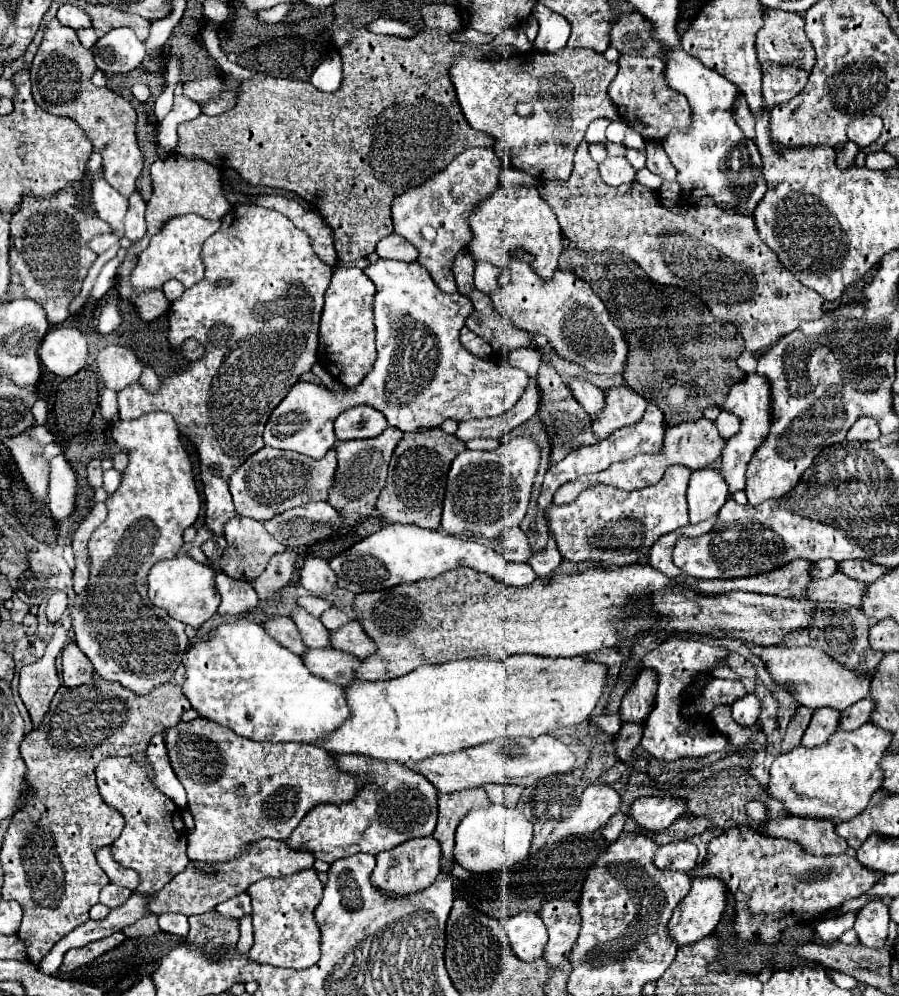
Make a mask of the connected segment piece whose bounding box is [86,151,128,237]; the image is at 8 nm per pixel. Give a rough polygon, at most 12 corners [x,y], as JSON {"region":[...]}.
{"region":[[94,151],[86,161],[92,175],[92,203],[124,235],[128,199],[104,181],[102,157]]}

